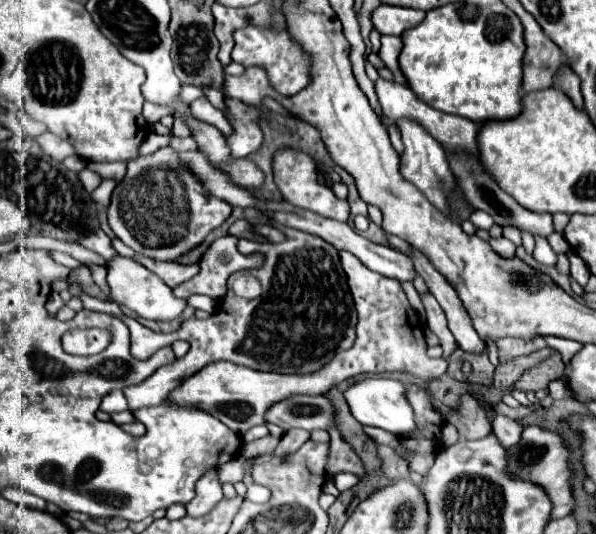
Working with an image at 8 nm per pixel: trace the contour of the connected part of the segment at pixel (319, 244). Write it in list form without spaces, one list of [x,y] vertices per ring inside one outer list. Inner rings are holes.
[[[268,218],[268,222],[270,226],[284,232],[286,240],[282,244],[262,246],[262,250],[258,250],[258,246],[242,246],[242,254],[262,252],[266,254],[266,262],[260,270],[240,270],[228,278],[228,292],[224,300],[220,300],[220,304],[216,306],[216,312],[210,316],[210,320],[186,320],[186,324],[178,332],[162,334],[143,326],[136,319],[129,318],[121,311],[118,303],[101,304],[100,299],[86,293],[81,294],[85,309],[115,315],[123,320],[130,331],[132,354],[136,358],[148,358],[158,348],[170,346],[174,340],[186,340],[190,344],[190,350],[184,358],[174,360],[174,364],[168,364],[164,368],[158,368],[158,372],[144,380],[144,384],[138,384],[138,388],[124,388],[130,410],[166,404],[170,394],[184,380],[218,360],[228,360],[262,372],[308,374],[316,372],[338,352],[348,350],[354,344],[356,310],[346,274],[342,272],[338,250],[320,236],[288,228],[274,218]],[[240,276],[250,276],[250,280],[258,280],[260,294],[236,294],[232,286]]]

